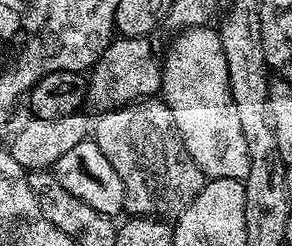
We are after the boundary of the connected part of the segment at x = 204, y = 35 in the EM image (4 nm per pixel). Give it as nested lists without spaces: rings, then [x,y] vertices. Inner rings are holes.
[[[213,27],[187,28],[179,31],[170,44],[166,56],[161,61],[161,99],[170,108],[174,124],[182,136],[182,144],[188,154],[200,166],[200,170],[211,180],[216,178],[236,178],[245,181],[248,174],[248,146],[244,146],[244,133],[240,130],[240,117],[236,115],[236,102],[229,89],[228,63],[219,33]]]

